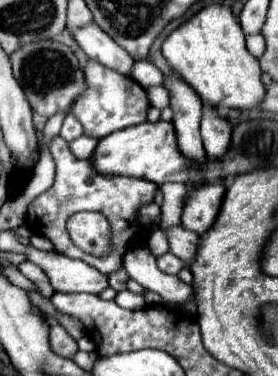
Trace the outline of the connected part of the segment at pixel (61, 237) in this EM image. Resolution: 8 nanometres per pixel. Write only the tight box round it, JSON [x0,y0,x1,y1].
[26,137,158,275]

